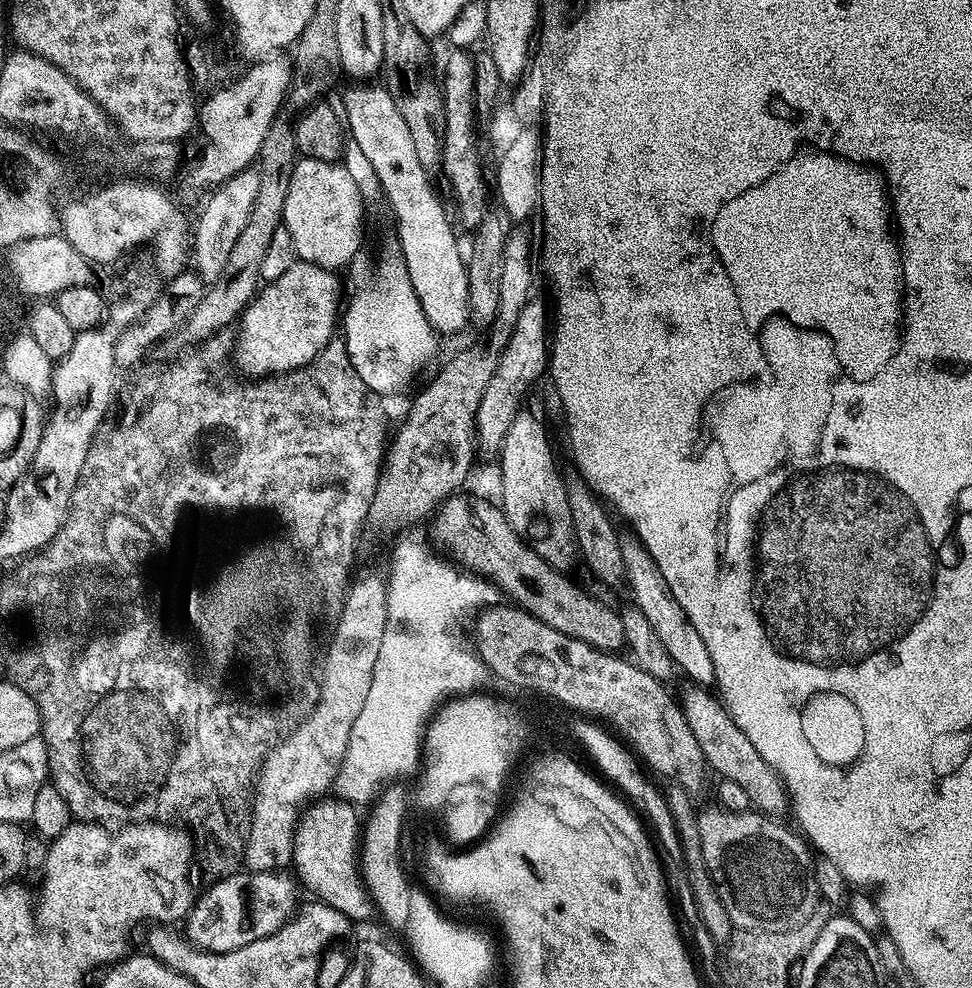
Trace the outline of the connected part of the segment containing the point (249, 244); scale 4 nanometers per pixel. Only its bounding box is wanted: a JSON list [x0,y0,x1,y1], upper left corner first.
[186,122,297,342]

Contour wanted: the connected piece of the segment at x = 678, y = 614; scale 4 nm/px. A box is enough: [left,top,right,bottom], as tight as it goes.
[622,538,717,686]

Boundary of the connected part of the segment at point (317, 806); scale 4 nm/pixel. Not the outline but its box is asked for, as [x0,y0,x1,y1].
[292,798,374,922]

